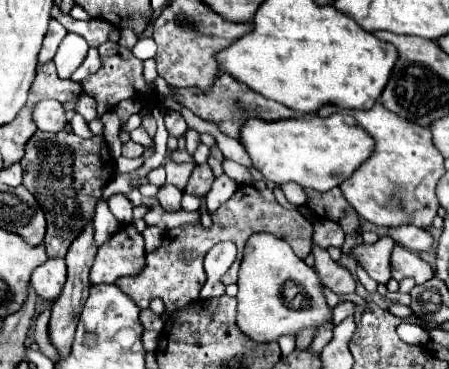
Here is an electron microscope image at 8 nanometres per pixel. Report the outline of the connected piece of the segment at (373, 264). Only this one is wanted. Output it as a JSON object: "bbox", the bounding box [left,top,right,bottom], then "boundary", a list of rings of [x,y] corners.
{"bbox":[349,237,395,285],"boundary":[[[379,237],[379,241],[375,241],[375,243],[359,243],[359,245],[355,245],[349,251],[349,257],[355,259],[355,263],[359,267],[363,267],[371,279],[385,285],[391,279],[389,257],[391,257],[393,247],[395,247],[393,239]]]}

